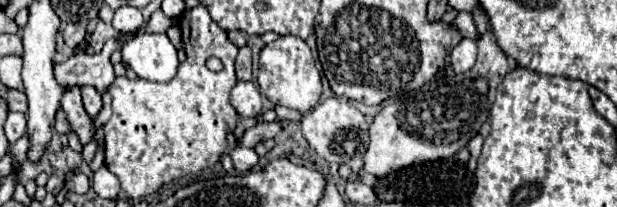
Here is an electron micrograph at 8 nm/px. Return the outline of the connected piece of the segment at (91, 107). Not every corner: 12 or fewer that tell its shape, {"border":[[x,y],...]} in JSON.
{"border":[[82,86],[82,102],[90,118],[102,110],[94,86]]}

